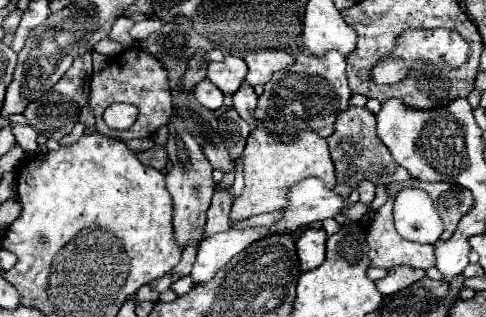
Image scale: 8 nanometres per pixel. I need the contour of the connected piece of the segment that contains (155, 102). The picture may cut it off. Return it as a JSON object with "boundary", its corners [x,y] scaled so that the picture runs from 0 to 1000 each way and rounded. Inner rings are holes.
{"boundary":[[[259,155],[247,180],[235,180],[210,230],[189,243],[185,344],[198,369],[198,401],[210,426],[251,438],[251,445],[263,445],[263,438],[276,438],[276,432],[305,432],[325,401],[342,394],[346,375],[350,375],[354,319],[350,319],[350,274],[346,274],[346,224],[337,224],[337,205],[317,174],[305,174],[305,161],[296,161],[296,155]],[[230,325],[272,325],[272,331],[280,331],[284,350],[288,350],[284,356],[284,388],[276,388],[263,413],[226,407],[214,388],[210,356]]]}

